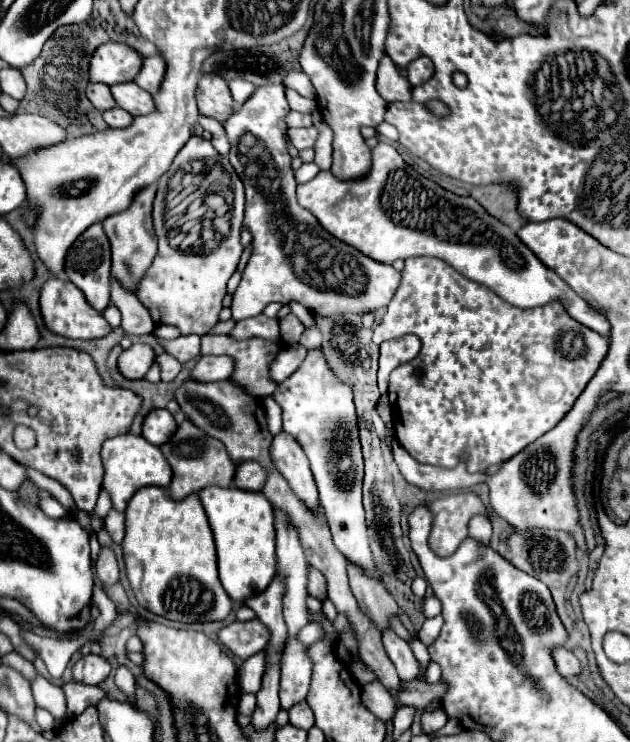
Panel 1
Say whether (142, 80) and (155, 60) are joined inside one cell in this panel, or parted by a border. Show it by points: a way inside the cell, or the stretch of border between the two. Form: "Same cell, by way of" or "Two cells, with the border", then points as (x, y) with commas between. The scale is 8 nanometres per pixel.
Same cell, by way of (149, 70)

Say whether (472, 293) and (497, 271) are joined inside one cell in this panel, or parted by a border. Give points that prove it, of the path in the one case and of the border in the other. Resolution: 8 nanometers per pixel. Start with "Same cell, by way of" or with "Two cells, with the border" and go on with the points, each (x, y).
Two cells, with the border (446, 264), (453, 267), (466, 279), (475, 281), (480, 285), (485, 285), (488, 289), (494, 291), (497, 296), (504, 299), (505, 302), (517, 307)

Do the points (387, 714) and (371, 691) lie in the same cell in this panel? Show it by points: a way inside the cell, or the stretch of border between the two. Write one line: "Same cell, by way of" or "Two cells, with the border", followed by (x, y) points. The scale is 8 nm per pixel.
Same cell, by way of (383, 702)

